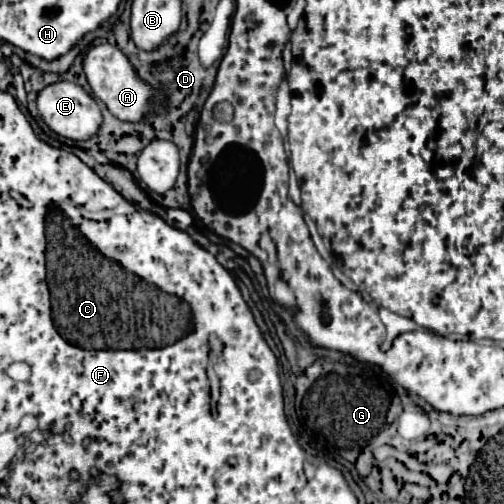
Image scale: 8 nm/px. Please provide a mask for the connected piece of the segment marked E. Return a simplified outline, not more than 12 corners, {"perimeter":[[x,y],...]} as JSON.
{"perimeter":[[57,81],[37,111],[57,135],[83,141],[103,121],[83,87]]}

